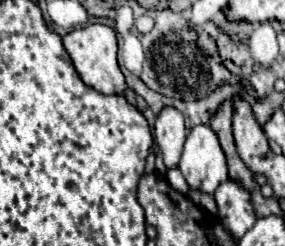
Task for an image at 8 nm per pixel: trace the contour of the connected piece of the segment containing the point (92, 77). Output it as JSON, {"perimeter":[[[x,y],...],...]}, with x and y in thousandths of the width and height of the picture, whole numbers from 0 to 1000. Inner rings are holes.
{"perimeter":[[[302,98],[302,106],[267,114],[246,138],[232,138],[218,154],[218,171],[260,252],[260,276],[274,285],[281,317],[309,350],[337,358],[358,382],[435,382],[435,366],[449,366],[442,317],[414,260],[414,163],[407,163],[400,114],[386,114],[372,98]]]}

